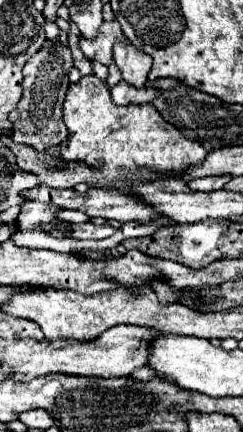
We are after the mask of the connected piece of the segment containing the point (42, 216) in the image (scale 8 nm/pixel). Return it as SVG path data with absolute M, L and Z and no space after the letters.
M27 201L27 203L23 205L23 211L21 211L19 219L17 219L17 225L19 225L21 229L41 229L43 223L51 223L53 227L57 227L57 229L53 229L53 233L51 233L53 237L67 237L67 235L69 235L69 231L67 231L69 223L57 221L57 219L55 219L57 211L59 211L59 209L53 209L51 205L41 205L41 203L37 205L37 201Z

